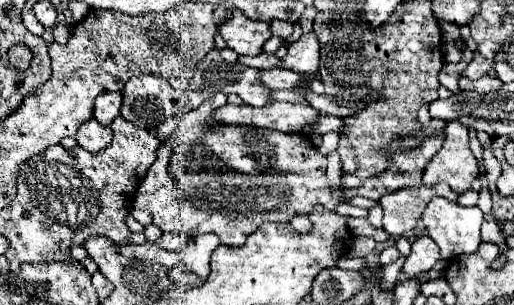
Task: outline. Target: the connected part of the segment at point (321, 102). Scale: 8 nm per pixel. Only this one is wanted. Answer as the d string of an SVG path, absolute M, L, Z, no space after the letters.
M308 91L308 103L318 109L320 113L328 113L328 115L350 115L350 113L356 113L356 105L336 105L336 101L332 101L332 97L328 95L316 95L312 91Z

